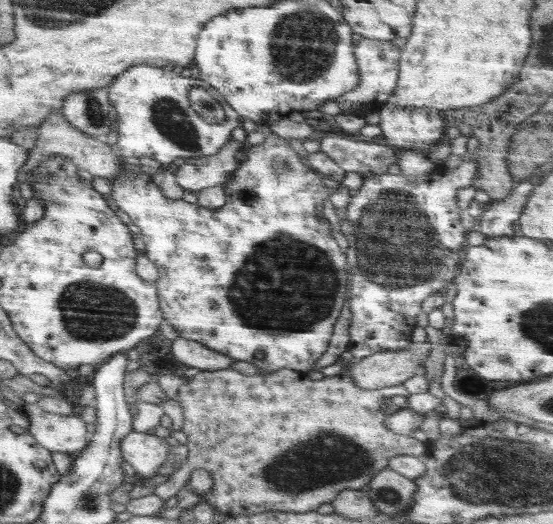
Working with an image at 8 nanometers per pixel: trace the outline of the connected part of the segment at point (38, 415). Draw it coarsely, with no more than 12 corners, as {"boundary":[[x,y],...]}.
{"boundary":[[26,403],[30,434],[50,452],[76,454],[90,434],[81,416]]}

